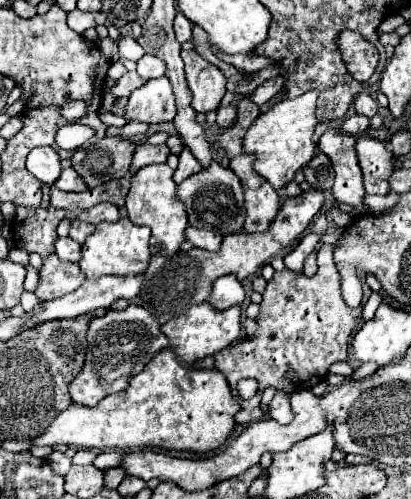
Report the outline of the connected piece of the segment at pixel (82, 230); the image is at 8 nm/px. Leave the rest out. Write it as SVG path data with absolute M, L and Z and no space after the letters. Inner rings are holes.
M74 220L74 222L72 222L72 228L70 228L70 238L76 240L78 244L84 244L86 238L88 238L92 232L94 232L94 226L92 226L92 224Z

